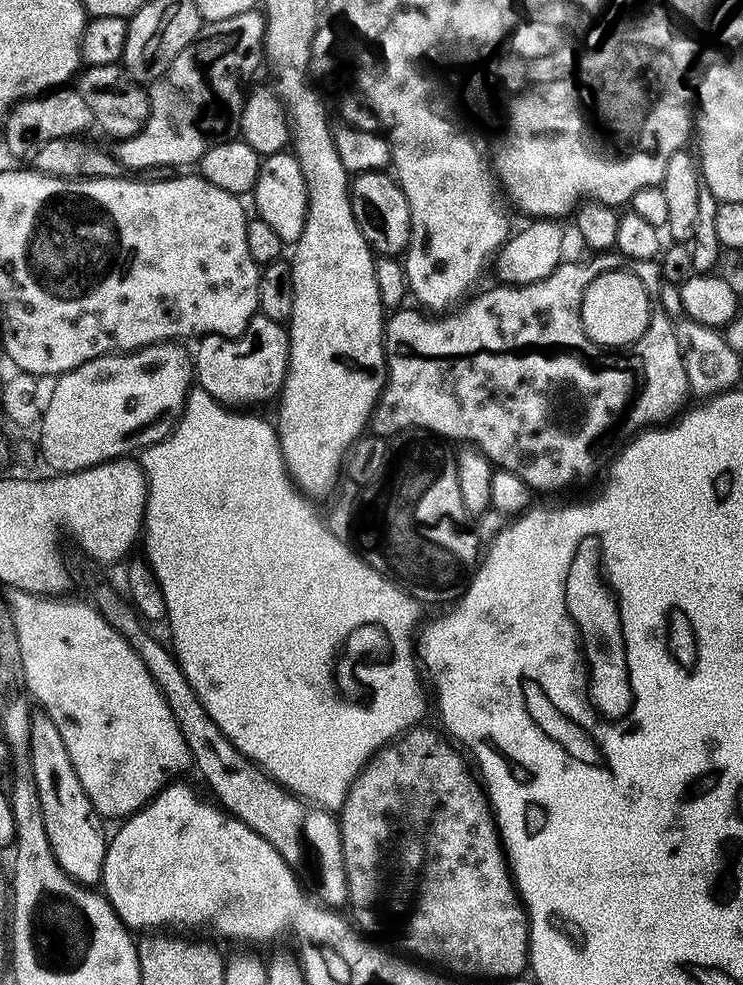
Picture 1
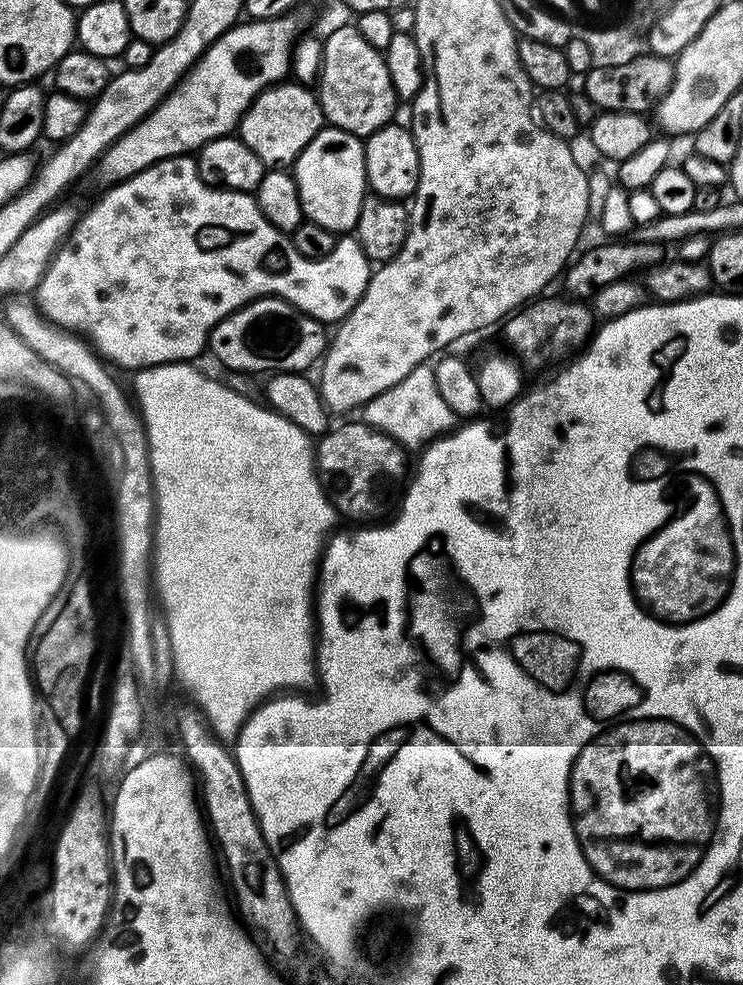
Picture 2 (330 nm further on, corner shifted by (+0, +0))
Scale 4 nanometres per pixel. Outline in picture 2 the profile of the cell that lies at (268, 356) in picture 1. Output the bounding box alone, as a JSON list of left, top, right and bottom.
[210,296,329,374]

